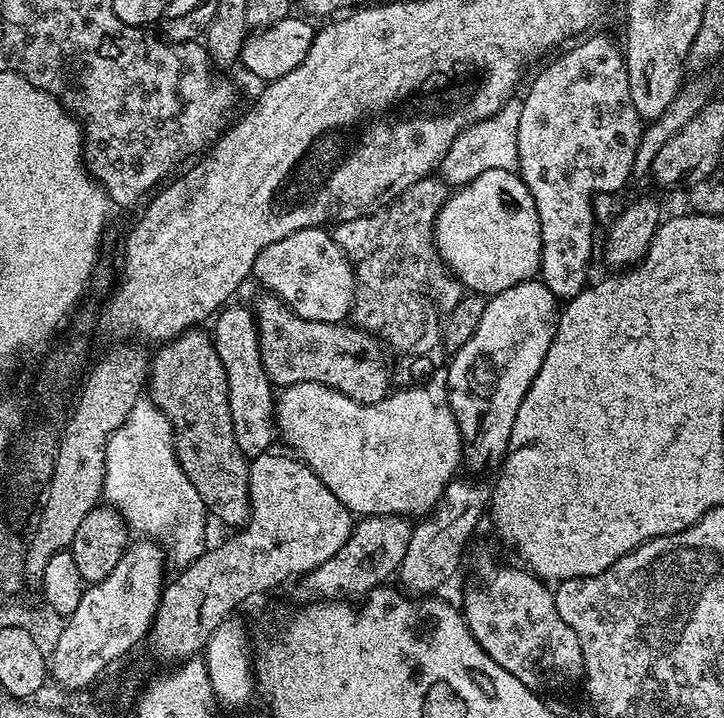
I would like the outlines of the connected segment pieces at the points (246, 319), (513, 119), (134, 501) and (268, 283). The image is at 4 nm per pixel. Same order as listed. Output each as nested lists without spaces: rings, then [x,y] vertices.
[[[232,307],[219,309],[215,317],[216,325],[210,328],[210,335],[226,374],[228,405],[234,422],[236,444],[244,456],[255,458],[265,455],[271,449],[268,447],[272,444],[272,436],[274,440],[274,385],[262,366],[253,309]]]
[[[513,98],[507,101],[493,116],[461,128],[452,145],[444,153],[438,165],[439,179],[449,186],[463,186],[488,170],[516,172],[518,162],[518,121],[522,119],[522,103]]]
[[[151,399],[136,401],[124,424],[109,438],[104,457],[106,470],[102,496],[119,512],[125,525],[148,538],[156,538],[159,532],[168,532],[173,527],[167,548],[171,563],[173,560],[176,566],[183,566],[198,559],[202,551],[200,543],[204,540],[206,509],[198,490],[194,490],[190,478],[186,478],[182,466],[176,461],[170,422],[153,406]]]
[[[307,228],[270,242],[258,254],[252,276],[264,290],[306,320],[338,324],[349,319],[352,296],[356,293],[356,274],[344,251],[334,242],[331,231]]]

